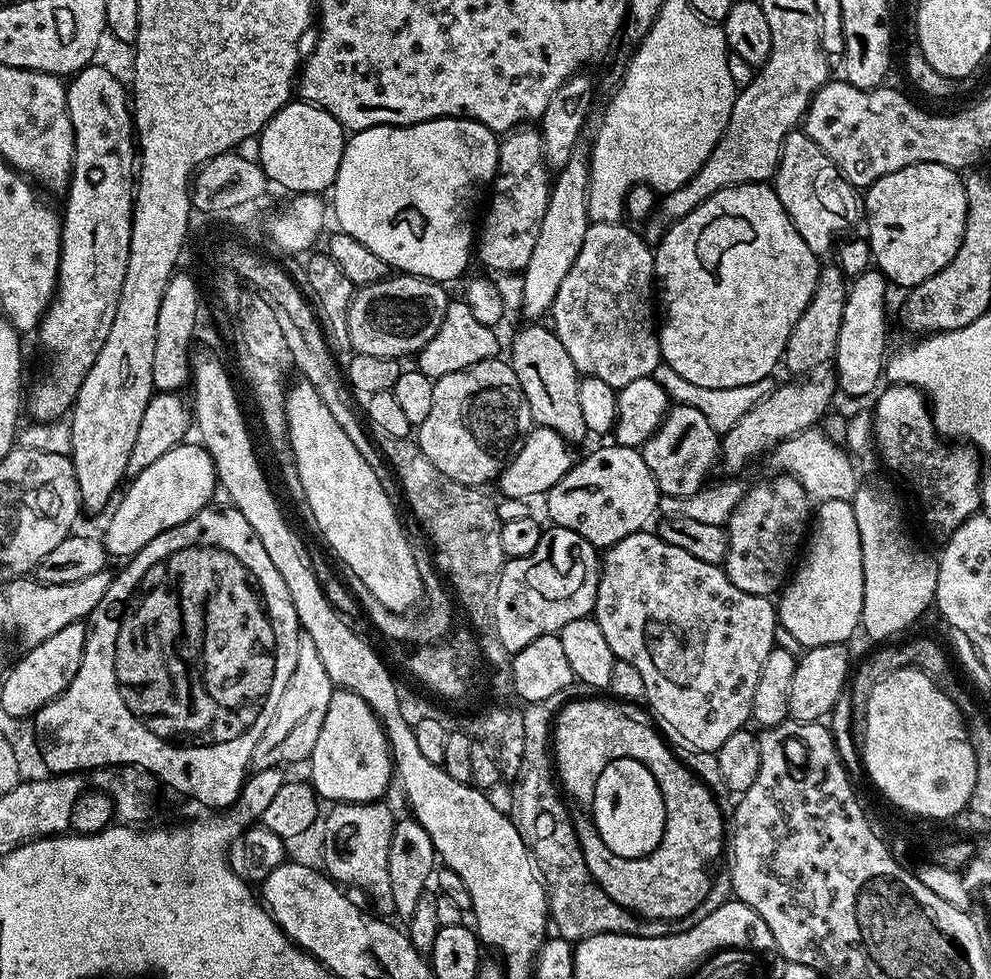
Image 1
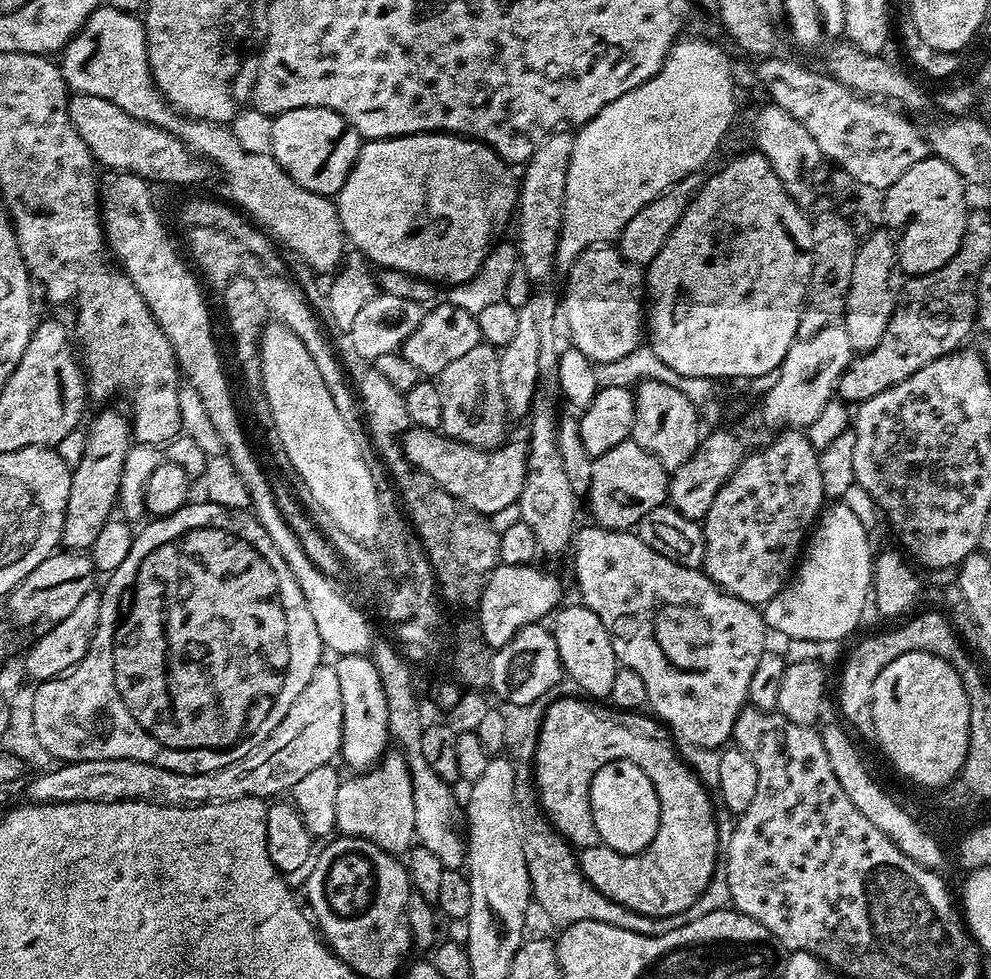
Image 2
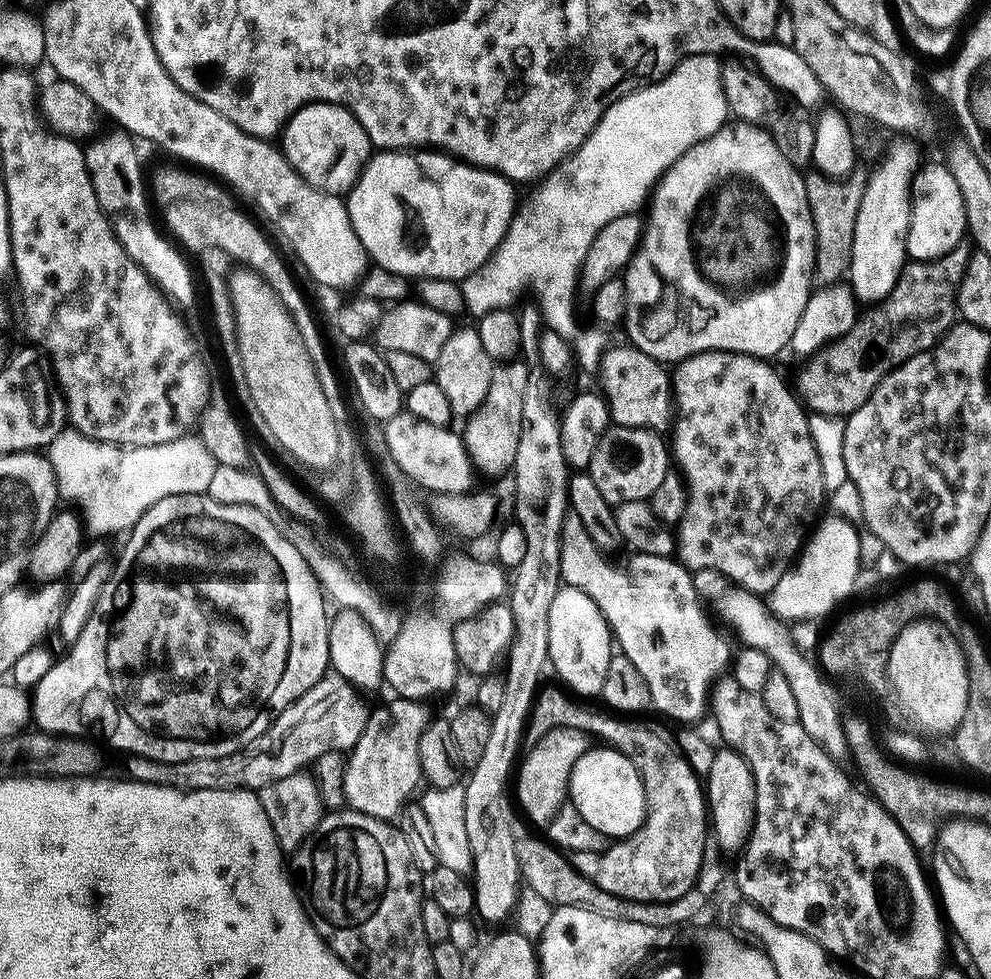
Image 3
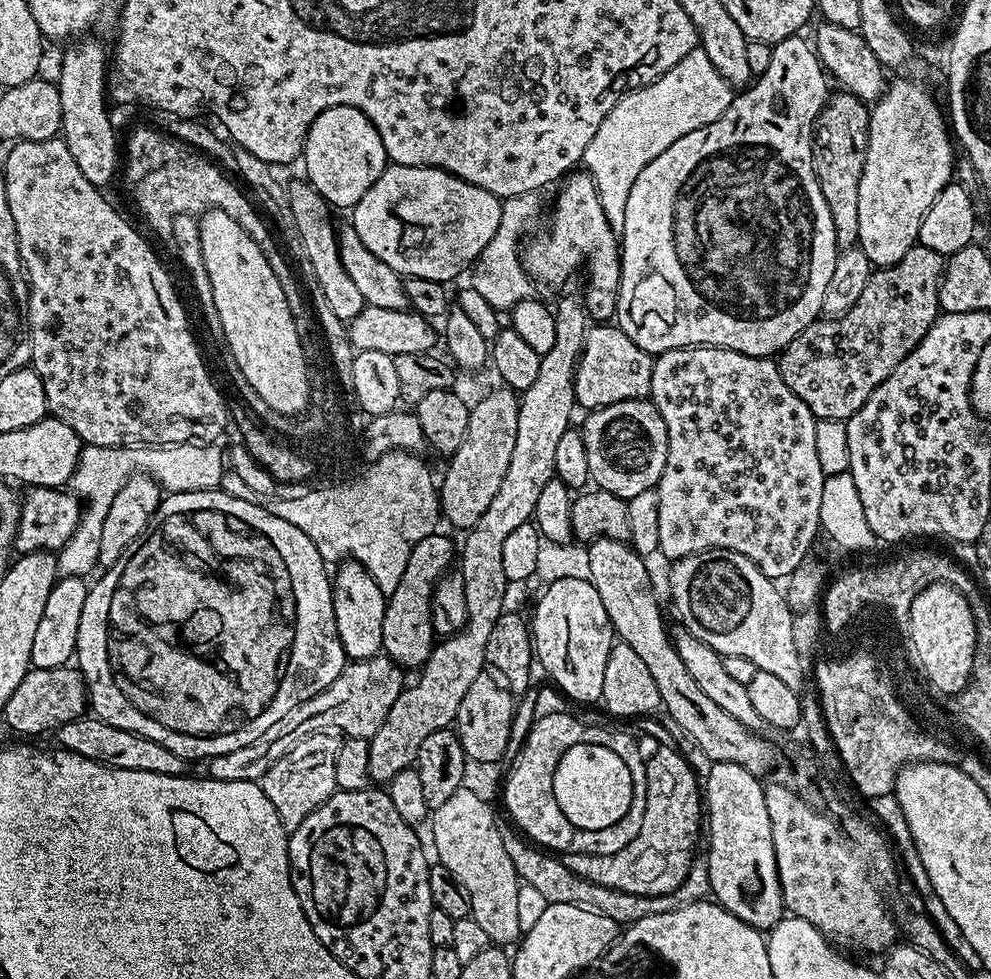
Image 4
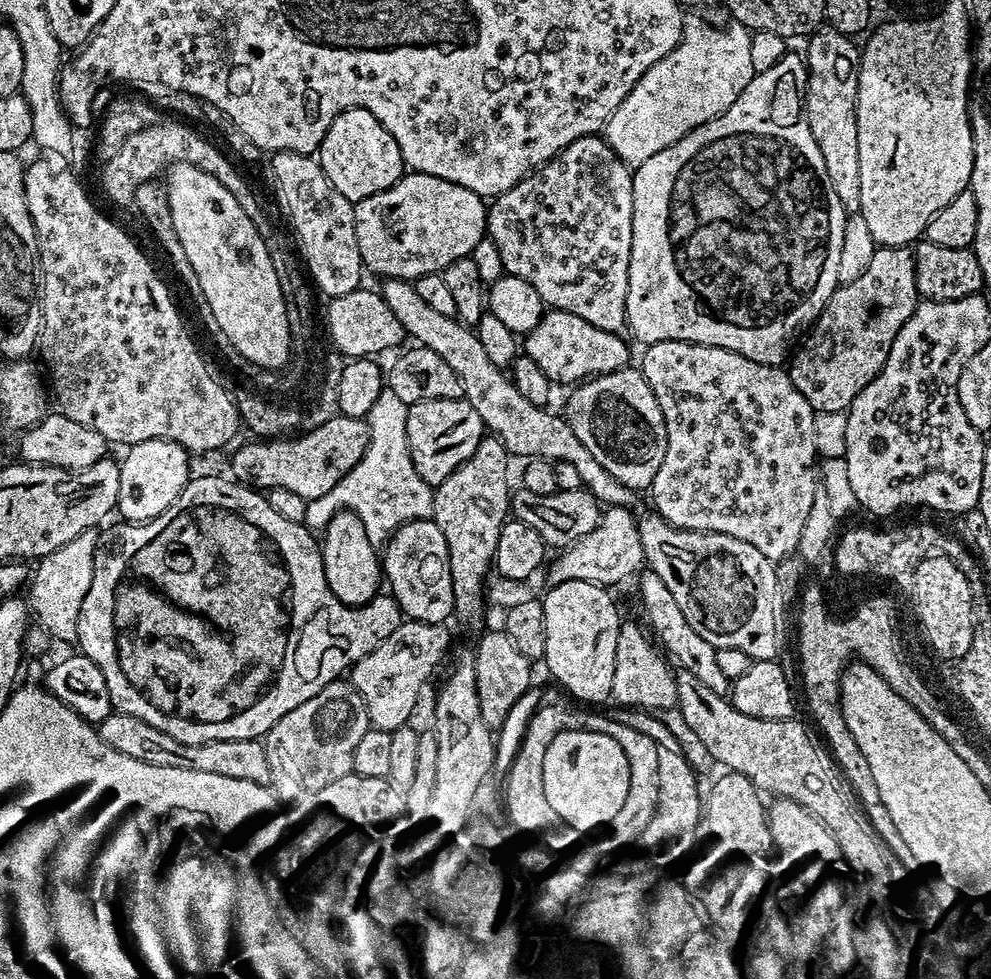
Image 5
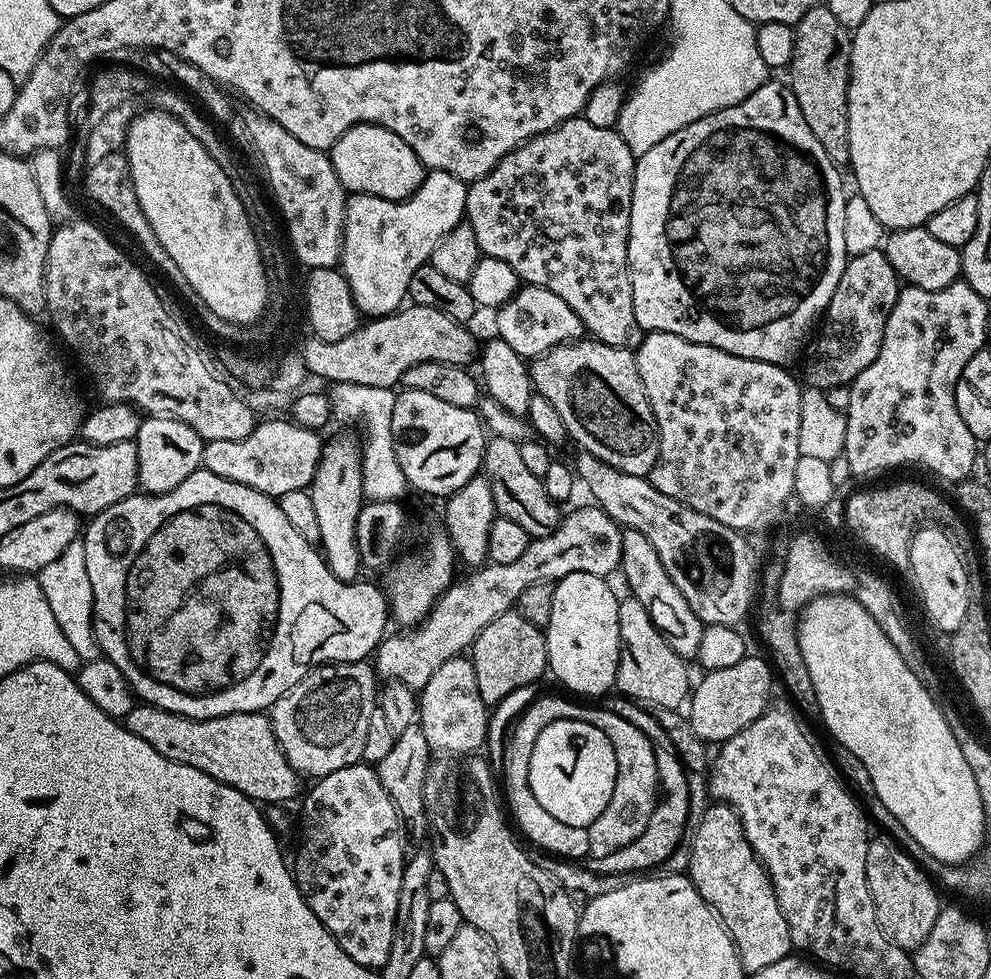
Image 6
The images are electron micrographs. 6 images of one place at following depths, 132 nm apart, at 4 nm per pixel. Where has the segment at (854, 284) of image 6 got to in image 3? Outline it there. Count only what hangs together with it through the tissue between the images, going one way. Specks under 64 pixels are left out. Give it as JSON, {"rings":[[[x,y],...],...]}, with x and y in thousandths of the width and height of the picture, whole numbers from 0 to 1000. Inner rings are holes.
{"rings":[[[964,253],[945,266],[913,269],[896,303],[883,307],[877,319],[869,318],[854,341],[826,355],[808,371],[811,373],[801,391],[806,408],[820,422],[855,427],[882,402],[890,386],[918,366],[937,360],[966,330],[965,297],[979,260],[975,253]]]}

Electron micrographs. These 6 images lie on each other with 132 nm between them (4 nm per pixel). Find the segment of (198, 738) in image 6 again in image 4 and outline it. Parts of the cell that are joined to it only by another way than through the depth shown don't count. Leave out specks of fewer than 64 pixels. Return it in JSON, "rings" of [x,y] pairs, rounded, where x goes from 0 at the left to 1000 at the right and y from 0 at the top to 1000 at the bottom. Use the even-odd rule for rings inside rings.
{"rings":[[[93,729],[80,731],[55,745],[55,759],[68,768],[83,770],[83,774],[91,774],[95,778],[105,780],[109,784],[123,787],[143,787],[144,789],[158,789],[169,793],[184,793],[188,789],[188,778],[180,770],[159,762],[151,754],[143,754],[134,748],[119,746],[119,742],[111,742]]]}

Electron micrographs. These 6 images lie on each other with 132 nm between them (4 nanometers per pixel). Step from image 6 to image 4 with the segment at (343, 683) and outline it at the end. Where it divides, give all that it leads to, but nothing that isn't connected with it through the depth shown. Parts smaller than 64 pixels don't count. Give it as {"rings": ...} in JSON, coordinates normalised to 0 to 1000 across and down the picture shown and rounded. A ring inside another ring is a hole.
{"rings":[[[316,750],[296,760],[262,794],[262,806],[268,815],[272,815],[272,819],[276,819],[288,848],[300,846],[317,826],[325,823],[325,819],[329,819],[341,807],[337,795],[337,774],[342,764],[343,756],[338,751]]]}

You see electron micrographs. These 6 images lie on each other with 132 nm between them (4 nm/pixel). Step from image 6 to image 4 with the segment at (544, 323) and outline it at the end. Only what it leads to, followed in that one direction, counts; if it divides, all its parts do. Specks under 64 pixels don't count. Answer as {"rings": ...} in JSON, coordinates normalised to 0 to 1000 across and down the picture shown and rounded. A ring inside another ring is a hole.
{"rings":[[[609,329],[594,334],[589,355],[585,359],[585,369],[581,372],[581,388],[577,392],[582,414],[596,419],[620,411],[653,406],[658,398],[658,370],[656,361],[636,349],[624,333]]]}

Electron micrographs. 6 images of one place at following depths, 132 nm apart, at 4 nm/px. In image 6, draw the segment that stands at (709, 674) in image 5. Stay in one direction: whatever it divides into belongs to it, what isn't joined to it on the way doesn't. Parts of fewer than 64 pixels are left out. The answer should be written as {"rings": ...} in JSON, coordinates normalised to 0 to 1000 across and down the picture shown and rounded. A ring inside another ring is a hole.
{"rings":[[[633,540],[628,546],[628,566],[626,567],[625,583],[630,584],[630,592],[634,596],[633,604],[656,627],[660,639],[674,651],[674,659],[690,675],[701,675],[704,668],[704,656],[708,656],[708,648],[712,638],[696,623],[696,615],[688,611],[688,603],[676,594],[676,586],[672,586],[672,578],[668,578],[668,570],[664,570],[664,562],[656,558],[652,545],[644,545],[644,541]]]}

